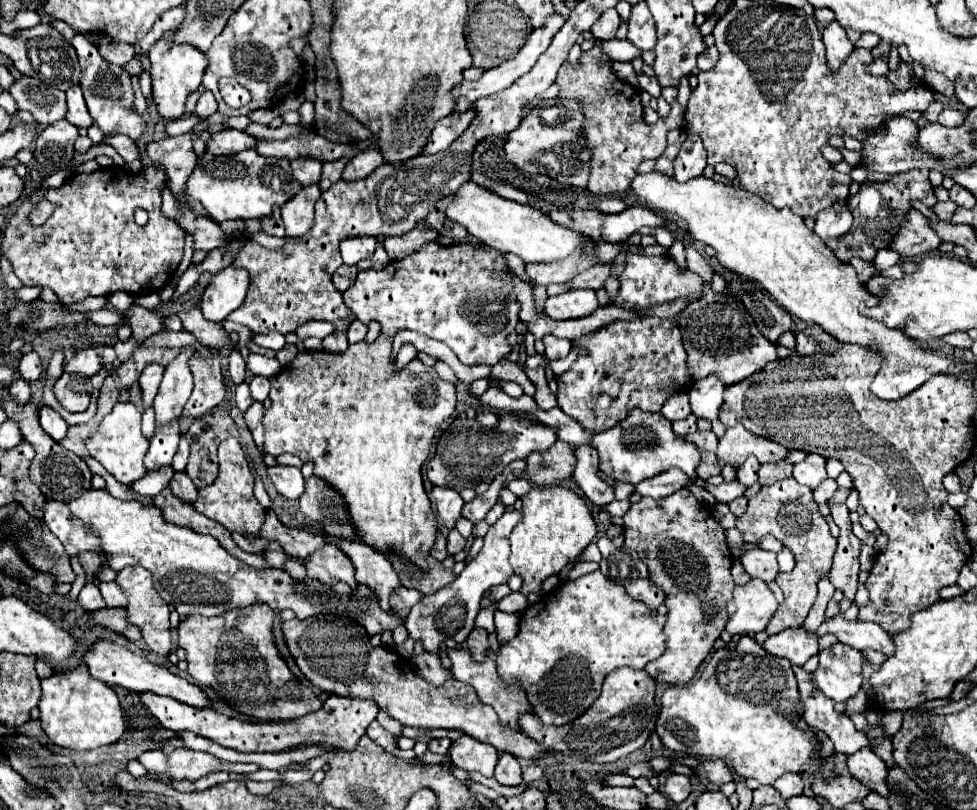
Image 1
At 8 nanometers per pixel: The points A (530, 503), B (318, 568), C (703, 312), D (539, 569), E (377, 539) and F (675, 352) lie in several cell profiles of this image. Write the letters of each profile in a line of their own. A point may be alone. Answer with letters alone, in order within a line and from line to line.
A D
B
C
E
F

